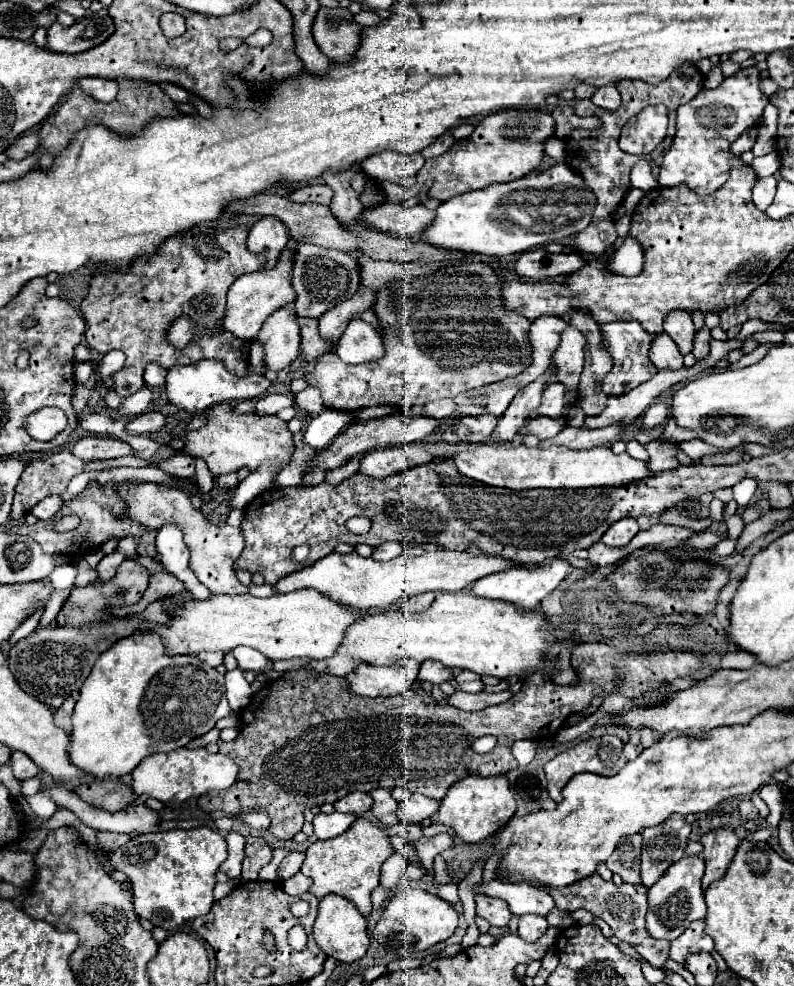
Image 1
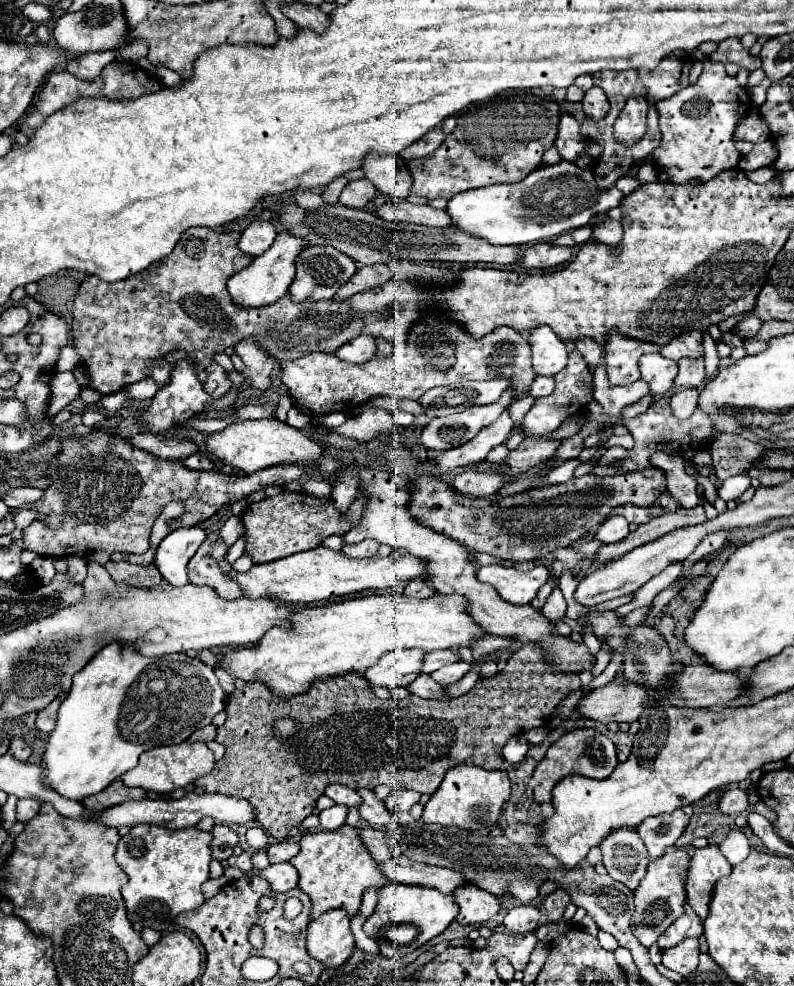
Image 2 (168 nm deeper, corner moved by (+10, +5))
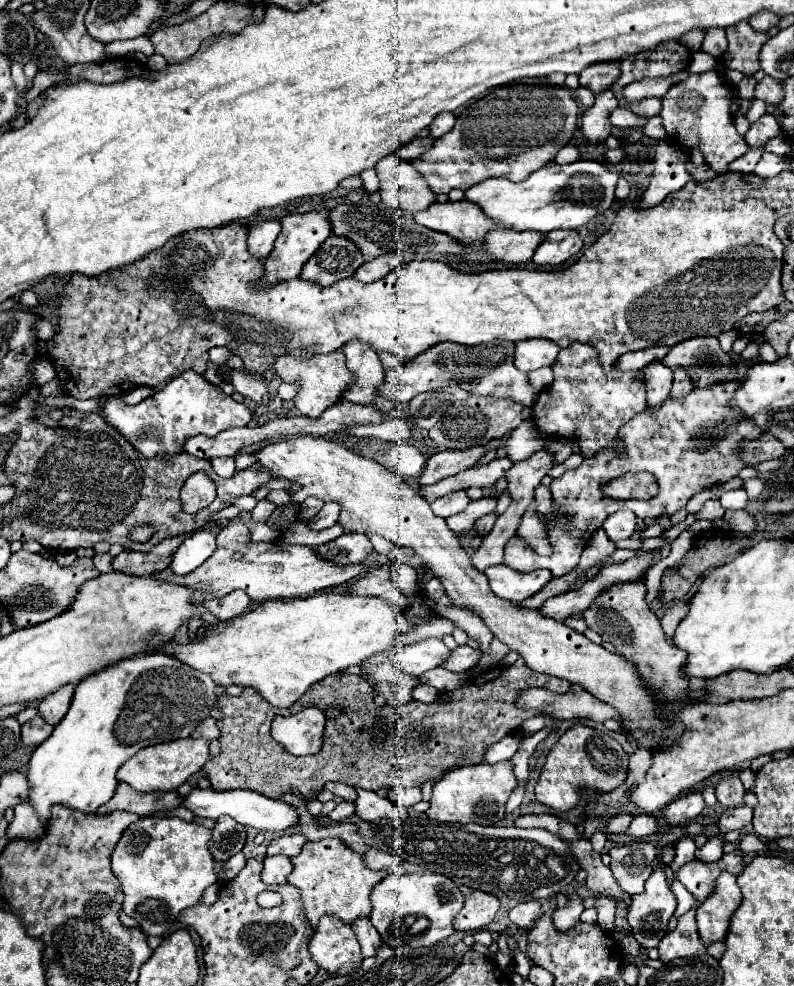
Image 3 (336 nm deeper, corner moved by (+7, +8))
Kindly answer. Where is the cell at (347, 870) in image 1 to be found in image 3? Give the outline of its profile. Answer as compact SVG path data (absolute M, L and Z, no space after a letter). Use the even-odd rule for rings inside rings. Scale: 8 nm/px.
M325 838L319 842L307 842L299 856L293 860L293 872L287 878L289 884L297 886L301 892L305 916L309 918L311 928L319 924L323 914L337 916L345 924L353 924L357 916L371 916L369 894L377 882L381 882L387 871L371 870L363 864L361 854L347 848L339 838Z

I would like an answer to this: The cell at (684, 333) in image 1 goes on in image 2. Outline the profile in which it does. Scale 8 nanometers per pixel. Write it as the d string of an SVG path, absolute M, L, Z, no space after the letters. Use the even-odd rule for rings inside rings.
M686 331L684 335L678 335L672 339L672 343L664 345L660 351L668 359L682 359L682 357L700 357L704 353L702 349L702 333L700 331Z

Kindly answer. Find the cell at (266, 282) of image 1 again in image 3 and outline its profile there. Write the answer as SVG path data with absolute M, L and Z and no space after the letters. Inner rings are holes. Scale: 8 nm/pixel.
M313 210L307 214L291 214L281 220L283 230L275 242L273 252L269 254L265 262L265 276L263 280L267 284L277 284L281 280L291 280L301 274L303 264L315 254L315 250L333 234L331 232L331 222L327 220L327 210Z

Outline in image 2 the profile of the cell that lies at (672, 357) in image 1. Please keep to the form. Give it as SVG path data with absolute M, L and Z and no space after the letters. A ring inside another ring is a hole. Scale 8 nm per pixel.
M648 353L640 357L640 371L642 379L650 385L650 391L662 395L674 385L678 365L672 359L664 359L660 353Z

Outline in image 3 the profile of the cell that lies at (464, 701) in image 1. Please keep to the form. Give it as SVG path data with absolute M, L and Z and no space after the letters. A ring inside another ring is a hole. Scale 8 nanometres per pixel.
M379 652L379 656L373 656L371 660L363 662L363 676L375 680L375 690L391 704L401 708L412 700L412 690L419 680L413 676L407 676L405 672L399 672L385 656Z

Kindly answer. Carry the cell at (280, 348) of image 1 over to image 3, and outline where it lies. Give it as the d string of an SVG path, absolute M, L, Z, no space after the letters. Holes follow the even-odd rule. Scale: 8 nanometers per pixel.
M233 370L231 372L231 384L235 392L239 392L245 398L251 398L257 404L269 406L269 388L263 384L261 376L249 374L245 370Z

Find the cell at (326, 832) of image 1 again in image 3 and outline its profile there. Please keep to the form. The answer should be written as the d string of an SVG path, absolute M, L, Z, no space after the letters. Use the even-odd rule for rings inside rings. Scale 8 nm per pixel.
M341 802L335 806L335 810L329 814L329 818L335 822L339 822L339 820L343 822L343 820L351 818L353 814L355 814L355 804L353 802Z

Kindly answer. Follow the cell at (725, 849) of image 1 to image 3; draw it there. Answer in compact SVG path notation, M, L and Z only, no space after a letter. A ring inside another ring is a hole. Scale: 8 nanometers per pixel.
M723 872L717 880L715 892L697 910L697 926L703 946L709 946L713 942L723 942L727 936L731 916L743 900L743 894L735 880L737 878L733 874Z

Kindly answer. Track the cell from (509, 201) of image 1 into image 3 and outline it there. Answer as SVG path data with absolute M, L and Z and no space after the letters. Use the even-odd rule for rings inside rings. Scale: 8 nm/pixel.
M577 160L567 166L555 162L539 168L523 182L511 182L503 178L489 178L471 186L465 196L477 204L489 218L515 230L537 230L551 232L557 228L579 228L591 218L609 210L615 202L615 184L619 172L599 164L595 160Z

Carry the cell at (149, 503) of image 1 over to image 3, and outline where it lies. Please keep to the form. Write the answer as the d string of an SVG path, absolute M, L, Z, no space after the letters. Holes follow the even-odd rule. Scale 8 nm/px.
M227 594L225 598L219 598L219 600L217 598L205 600L203 606L219 620L229 620L243 614L249 608L249 604L251 600L247 594Z

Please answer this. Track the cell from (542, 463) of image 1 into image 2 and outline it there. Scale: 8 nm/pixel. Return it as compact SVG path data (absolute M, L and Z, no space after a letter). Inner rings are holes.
M468 467L464 473L454 475L452 485L468 497L486 497L504 487L506 479L500 471L480 471L476 467Z

